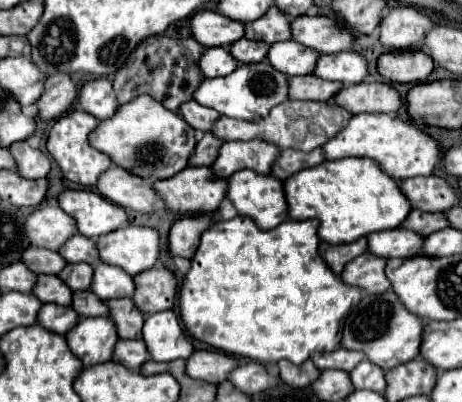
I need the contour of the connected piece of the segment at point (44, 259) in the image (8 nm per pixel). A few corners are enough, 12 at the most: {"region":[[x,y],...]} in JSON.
{"region":[[29,247],[21,261],[35,273],[59,275],[67,261],[57,251]]}

